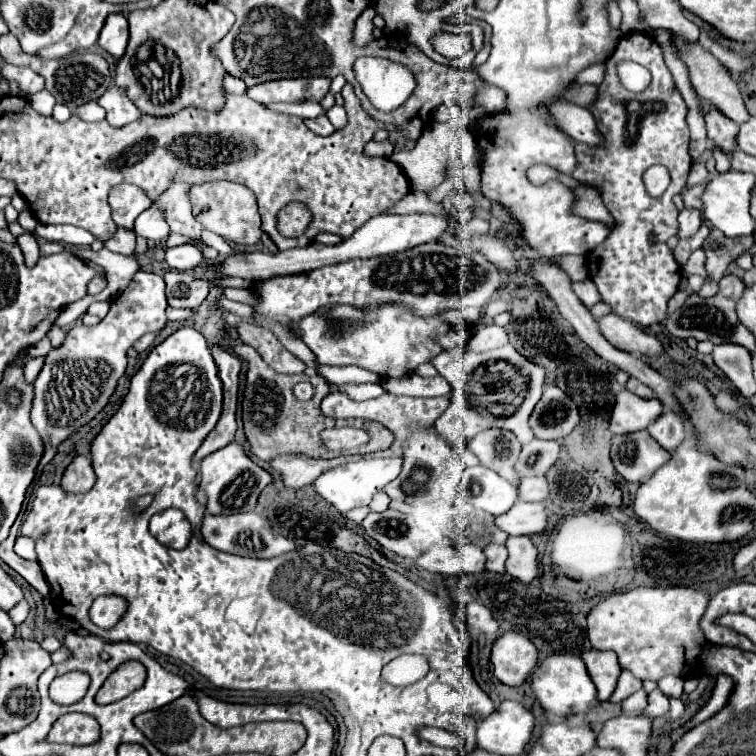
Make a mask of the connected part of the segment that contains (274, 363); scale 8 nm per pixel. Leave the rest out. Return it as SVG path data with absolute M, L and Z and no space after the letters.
M239 322L237 326L237 334L241 338L243 344L253 346L259 356L277 372L283 374L299 374L305 370L305 364L293 356L277 338L271 330L267 328L259 328L253 326L253 322Z

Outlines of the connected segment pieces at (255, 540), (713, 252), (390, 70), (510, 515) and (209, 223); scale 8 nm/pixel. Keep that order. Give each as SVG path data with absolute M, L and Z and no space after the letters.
M255 512L221 514L221 516L205 514L201 532L203 532L203 538L209 546L223 550L223 552L229 552L229 554L247 556L247 558L275 558L275 556L281 556L281 554L291 552L295 548L295 544L289 538L275 534L271 530L271 524Z
M711 230L711 234L703 242L703 250L707 254L707 272L711 282L719 282L725 276L729 262L733 262L739 254L747 252L753 246L753 236L727 238L719 230Z
M357 58L353 72L369 102L381 112L401 106L415 86L415 78L405 66L385 62L385 58Z
M515 502L507 514L493 516L493 522L509 536L531 536L545 528L547 516L541 502Z
M207 182L207 184L199 184L193 186L189 190L189 200L193 206L193 218L205 228L215 232L217 236L233 242L233 244L241 244L241 246L251 246L257 244L261 238L261 218L257 212L257 202L255 196L249 188L241 186L241 184L233 184L233 182Z

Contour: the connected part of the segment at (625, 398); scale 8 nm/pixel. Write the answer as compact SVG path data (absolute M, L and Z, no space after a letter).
M621 390L615 396L615 406L611 410L609 430L613 434L629 434L633 430L645 430L657 414L663 412L663 404L657 398L645 400L629 390Z

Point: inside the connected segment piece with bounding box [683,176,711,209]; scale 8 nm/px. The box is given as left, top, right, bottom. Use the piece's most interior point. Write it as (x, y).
(692, 199)

